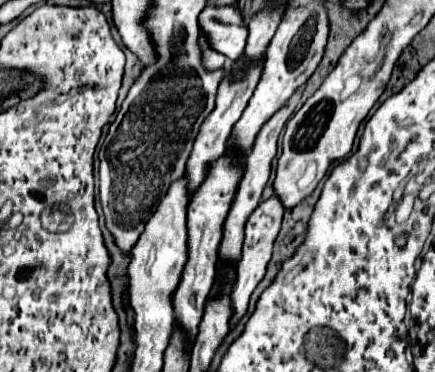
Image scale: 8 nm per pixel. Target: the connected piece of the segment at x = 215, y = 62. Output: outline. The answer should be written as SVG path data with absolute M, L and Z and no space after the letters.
M201 33L201 39L199 39L199 45L201 45L201 49L203 49L203 63L205 63L205 67L207 67L209 71L221 69L221 67L223 67L223 63L225 63L225 57L223 57L221 53L217 53L217 51L209 49L209 45L207 45L207 41L205 41L205 35L203 35L203 33Z

